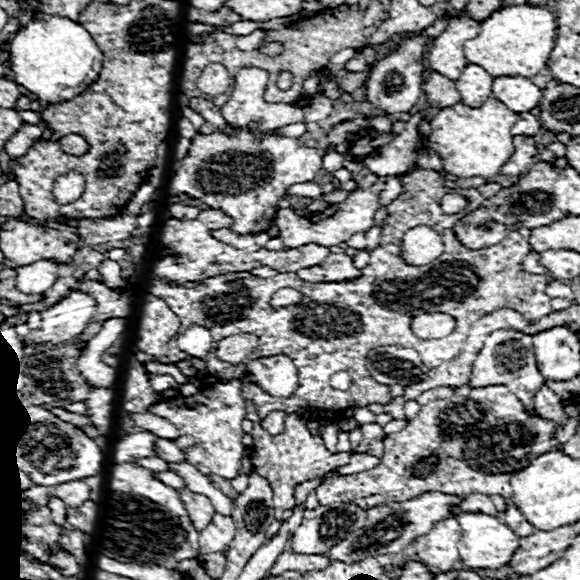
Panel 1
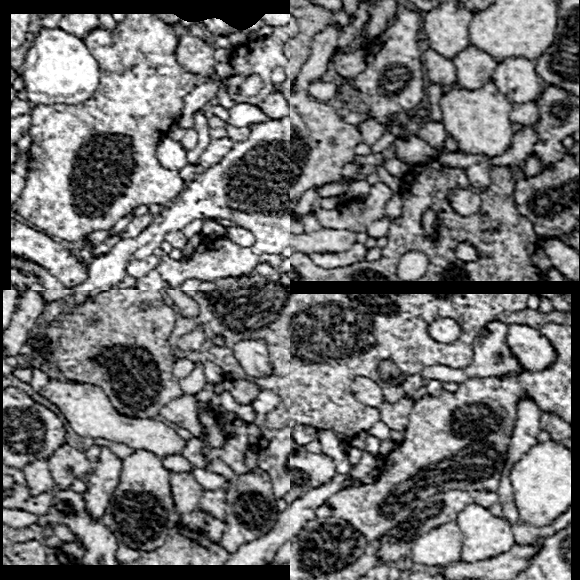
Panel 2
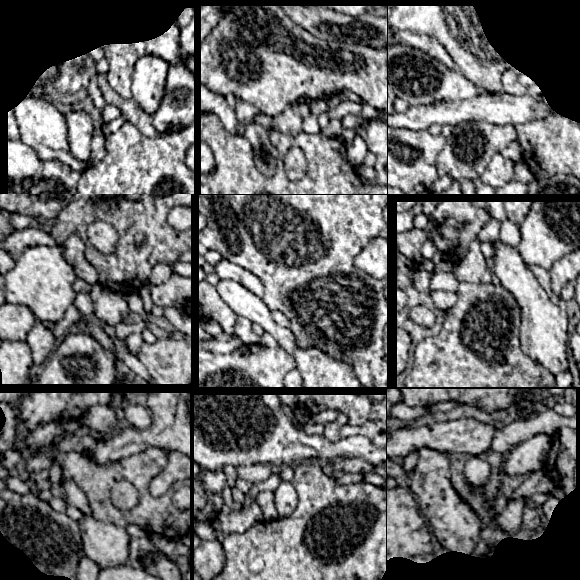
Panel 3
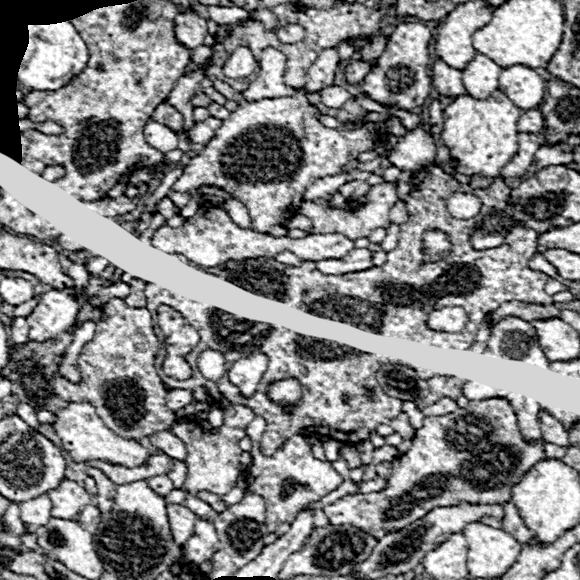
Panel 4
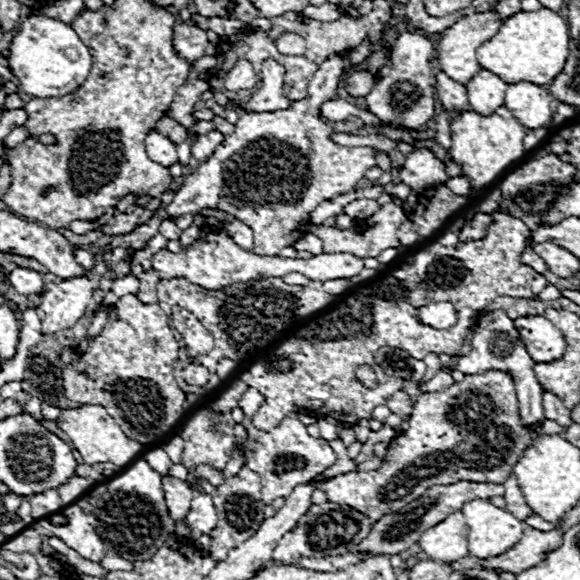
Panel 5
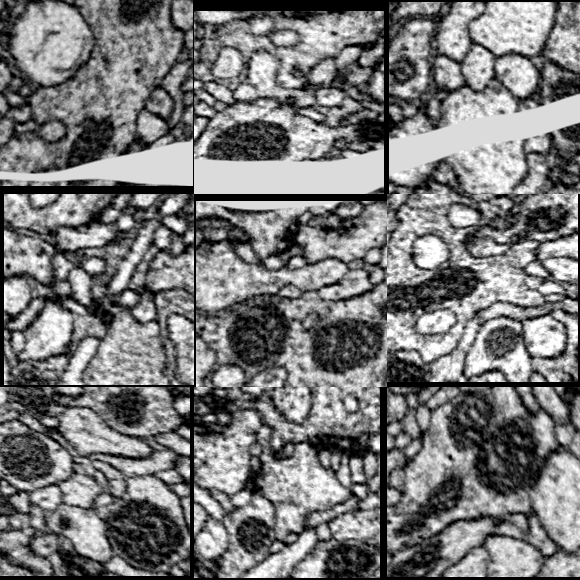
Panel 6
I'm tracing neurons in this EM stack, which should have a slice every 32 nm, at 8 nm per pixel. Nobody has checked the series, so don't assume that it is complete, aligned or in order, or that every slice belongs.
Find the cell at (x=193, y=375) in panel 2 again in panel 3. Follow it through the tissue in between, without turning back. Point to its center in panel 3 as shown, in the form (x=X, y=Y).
(x=446, y=281)

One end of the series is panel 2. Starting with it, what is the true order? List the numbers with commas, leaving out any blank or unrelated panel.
2, 3, 5, 4, 6, 1

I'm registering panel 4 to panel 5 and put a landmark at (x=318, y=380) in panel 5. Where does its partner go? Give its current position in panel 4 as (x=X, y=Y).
(x=323, y=401)

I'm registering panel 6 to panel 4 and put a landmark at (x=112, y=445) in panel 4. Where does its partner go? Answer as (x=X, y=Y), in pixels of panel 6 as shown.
(x=117, y=444)

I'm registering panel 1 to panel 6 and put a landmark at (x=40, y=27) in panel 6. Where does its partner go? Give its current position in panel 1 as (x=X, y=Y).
(x=43, y=45)

